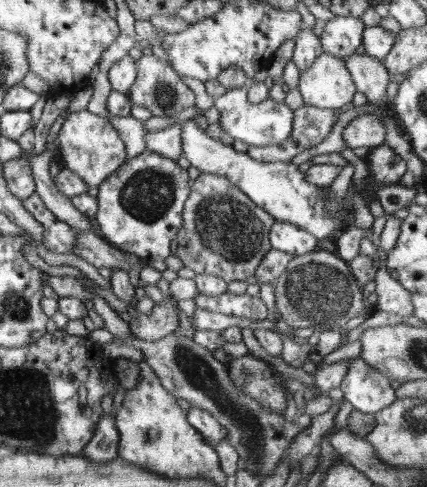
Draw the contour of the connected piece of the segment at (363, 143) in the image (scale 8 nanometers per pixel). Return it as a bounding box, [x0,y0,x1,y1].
[342,114,385,148]

